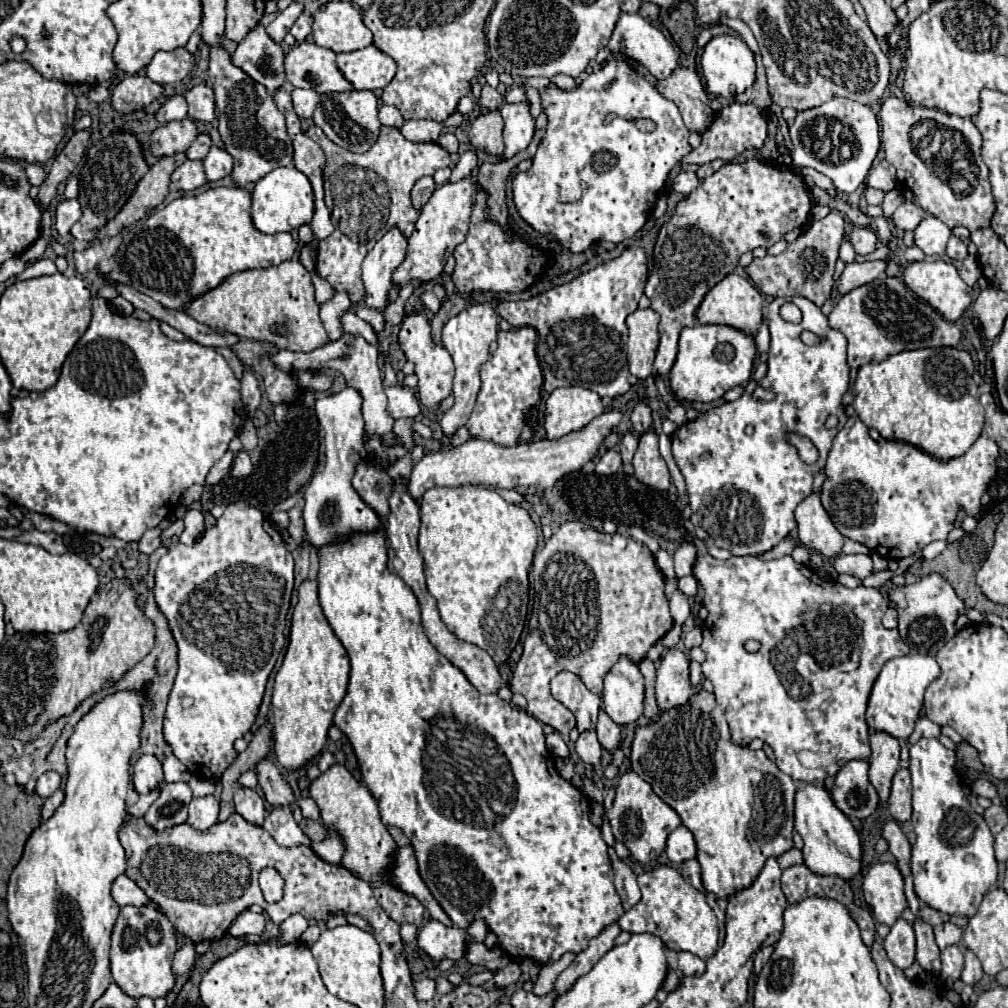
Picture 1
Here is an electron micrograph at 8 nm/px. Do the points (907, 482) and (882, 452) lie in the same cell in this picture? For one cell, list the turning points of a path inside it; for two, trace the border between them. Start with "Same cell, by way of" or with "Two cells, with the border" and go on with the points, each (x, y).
Same cell, by way of (887, 476)

